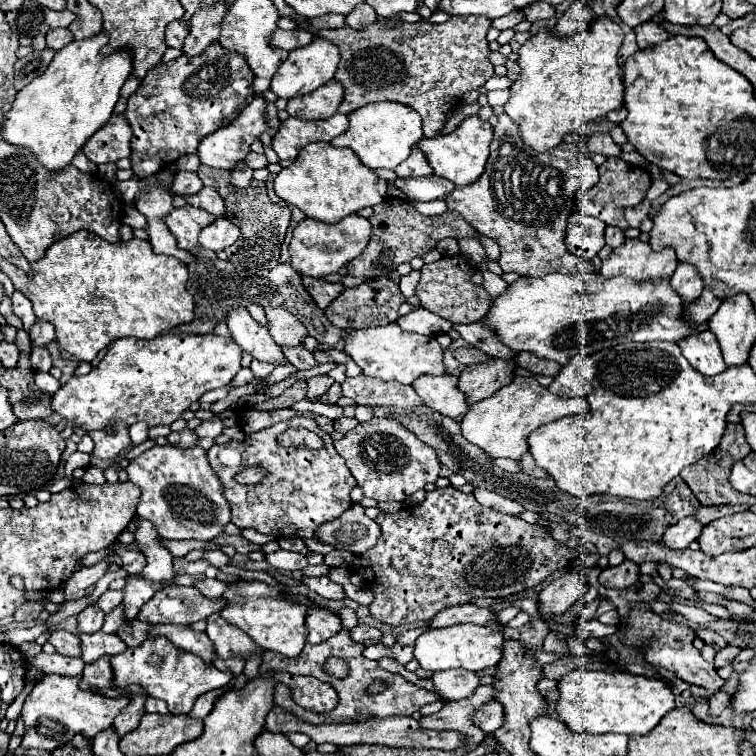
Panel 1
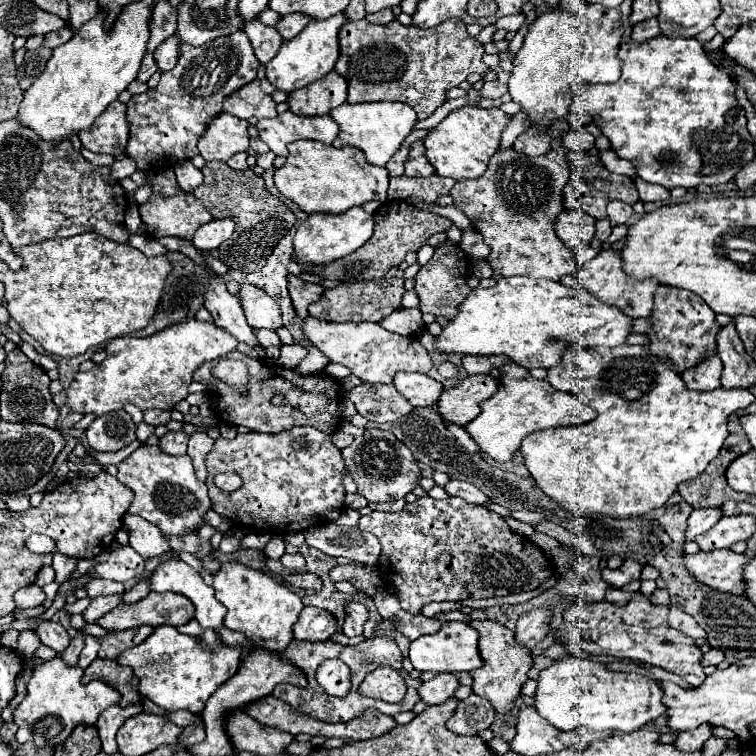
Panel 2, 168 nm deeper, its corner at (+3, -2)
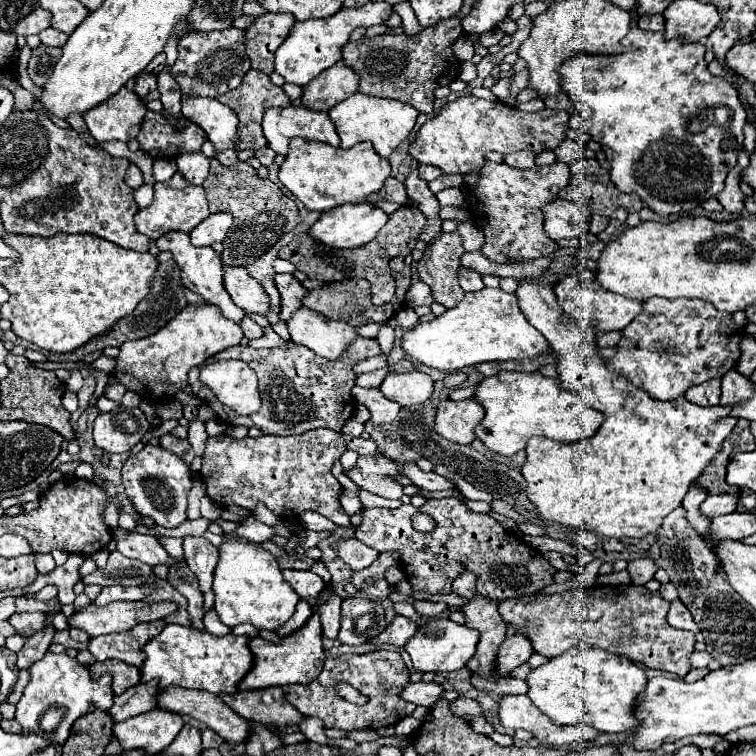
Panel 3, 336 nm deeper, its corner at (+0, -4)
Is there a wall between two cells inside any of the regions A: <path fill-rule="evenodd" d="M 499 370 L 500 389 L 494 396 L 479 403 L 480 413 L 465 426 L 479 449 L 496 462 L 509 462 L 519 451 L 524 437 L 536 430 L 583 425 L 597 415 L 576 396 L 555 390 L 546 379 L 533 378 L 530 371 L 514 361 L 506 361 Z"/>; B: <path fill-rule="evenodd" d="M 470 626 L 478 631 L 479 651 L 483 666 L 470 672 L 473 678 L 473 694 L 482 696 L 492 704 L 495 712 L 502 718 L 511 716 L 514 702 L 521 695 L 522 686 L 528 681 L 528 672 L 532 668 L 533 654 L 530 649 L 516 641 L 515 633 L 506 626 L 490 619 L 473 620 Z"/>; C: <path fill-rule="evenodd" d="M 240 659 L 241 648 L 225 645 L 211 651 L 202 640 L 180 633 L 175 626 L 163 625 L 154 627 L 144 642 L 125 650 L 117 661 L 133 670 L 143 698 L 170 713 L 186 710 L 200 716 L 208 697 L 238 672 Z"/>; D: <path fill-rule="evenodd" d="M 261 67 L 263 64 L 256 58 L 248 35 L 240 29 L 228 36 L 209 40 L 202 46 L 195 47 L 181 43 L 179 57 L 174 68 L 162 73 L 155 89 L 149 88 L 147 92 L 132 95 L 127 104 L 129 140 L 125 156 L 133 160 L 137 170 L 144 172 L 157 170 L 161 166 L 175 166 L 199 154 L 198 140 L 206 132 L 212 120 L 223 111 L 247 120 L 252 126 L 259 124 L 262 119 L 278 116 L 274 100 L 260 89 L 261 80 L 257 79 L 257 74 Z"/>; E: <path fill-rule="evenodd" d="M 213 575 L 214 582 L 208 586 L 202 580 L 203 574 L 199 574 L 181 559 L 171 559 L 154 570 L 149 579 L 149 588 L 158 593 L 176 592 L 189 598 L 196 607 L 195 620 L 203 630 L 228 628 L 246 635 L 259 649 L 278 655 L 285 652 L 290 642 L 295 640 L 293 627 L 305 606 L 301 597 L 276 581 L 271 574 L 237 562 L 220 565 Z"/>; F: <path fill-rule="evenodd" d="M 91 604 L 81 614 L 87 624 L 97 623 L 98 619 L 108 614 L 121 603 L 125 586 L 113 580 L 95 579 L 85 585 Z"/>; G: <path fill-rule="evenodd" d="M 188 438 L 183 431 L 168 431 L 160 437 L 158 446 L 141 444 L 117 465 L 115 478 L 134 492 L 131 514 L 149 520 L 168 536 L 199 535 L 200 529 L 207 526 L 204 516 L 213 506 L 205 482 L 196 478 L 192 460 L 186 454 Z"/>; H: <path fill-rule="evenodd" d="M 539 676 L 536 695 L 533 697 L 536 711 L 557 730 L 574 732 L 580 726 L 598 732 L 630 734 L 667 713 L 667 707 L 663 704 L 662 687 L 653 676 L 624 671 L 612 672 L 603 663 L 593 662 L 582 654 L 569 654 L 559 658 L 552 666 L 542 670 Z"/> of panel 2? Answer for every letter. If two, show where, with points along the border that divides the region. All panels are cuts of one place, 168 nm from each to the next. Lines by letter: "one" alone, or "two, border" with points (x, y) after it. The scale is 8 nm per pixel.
A: one
B: one
C: one
D: two, border (256, 79), (254, 78), (234, 91), (223, 102), (223, 110)
E: two, border (212, 586), (214, 596), (225, 609), (223, 615), (223, 625), (225, 627)
F: two, border (121, 595), (97, 595), (92, 599)
G: two, border (159, 444), (159, 447), (167, 453), (185, 454)
H: one

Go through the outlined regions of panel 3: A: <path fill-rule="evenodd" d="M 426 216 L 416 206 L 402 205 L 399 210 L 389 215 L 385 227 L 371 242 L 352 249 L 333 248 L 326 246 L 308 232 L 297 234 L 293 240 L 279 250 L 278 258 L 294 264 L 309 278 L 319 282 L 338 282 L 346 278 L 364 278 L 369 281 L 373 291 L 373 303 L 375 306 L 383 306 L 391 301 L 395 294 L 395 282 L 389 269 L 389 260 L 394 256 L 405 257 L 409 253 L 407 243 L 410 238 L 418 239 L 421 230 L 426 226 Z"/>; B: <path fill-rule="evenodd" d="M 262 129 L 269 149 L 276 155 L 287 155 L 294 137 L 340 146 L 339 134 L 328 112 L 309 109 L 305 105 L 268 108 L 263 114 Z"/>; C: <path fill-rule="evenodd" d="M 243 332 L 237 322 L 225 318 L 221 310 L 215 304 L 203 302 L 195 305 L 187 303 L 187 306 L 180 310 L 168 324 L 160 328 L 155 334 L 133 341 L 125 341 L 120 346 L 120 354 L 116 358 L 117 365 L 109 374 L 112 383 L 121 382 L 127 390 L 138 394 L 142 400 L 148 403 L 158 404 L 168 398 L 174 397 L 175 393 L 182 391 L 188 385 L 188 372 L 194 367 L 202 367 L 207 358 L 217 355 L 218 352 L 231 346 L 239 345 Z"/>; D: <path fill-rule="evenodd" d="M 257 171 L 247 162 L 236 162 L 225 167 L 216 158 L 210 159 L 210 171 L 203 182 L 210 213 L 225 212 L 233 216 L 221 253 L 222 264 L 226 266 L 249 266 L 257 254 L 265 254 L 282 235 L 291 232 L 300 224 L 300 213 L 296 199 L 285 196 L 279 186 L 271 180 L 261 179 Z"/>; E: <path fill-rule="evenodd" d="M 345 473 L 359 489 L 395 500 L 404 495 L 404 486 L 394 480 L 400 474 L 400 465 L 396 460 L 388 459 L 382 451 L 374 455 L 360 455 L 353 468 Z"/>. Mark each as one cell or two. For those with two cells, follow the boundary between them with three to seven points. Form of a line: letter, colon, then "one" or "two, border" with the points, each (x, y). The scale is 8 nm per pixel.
A: one
B: one
C: one
D: one
E: one

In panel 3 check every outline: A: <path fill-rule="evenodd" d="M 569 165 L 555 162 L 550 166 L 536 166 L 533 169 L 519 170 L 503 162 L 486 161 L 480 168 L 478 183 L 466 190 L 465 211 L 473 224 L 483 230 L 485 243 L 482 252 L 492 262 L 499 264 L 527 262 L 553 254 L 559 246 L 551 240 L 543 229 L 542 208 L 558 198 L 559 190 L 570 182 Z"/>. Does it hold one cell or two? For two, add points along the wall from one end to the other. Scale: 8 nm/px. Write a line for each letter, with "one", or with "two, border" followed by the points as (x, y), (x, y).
A: one

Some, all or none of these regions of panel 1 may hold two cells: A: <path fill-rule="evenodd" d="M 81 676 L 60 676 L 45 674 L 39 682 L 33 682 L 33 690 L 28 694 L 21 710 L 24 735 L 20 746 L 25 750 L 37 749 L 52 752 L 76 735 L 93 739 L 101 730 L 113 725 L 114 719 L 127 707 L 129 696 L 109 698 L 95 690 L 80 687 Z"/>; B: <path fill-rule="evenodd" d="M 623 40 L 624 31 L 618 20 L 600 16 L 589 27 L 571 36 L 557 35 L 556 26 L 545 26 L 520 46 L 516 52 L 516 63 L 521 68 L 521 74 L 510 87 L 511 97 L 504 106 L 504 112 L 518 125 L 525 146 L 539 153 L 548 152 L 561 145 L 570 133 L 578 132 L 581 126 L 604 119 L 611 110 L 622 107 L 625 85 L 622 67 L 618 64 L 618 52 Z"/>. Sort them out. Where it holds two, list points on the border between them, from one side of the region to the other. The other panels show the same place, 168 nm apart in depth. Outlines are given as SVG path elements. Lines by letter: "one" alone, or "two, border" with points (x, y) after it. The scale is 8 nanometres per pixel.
A: one
B: one

